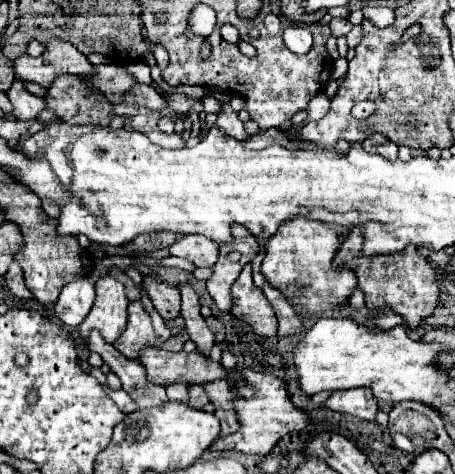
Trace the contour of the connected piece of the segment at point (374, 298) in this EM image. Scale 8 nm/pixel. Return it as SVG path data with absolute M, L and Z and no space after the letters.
M354 227L344 239L340 251L336 253L336 265L350 267L358 277L358 287L364 291L366 307L392 307L404 321L414 329L422 319L432 315L438 303L438 283L436 273L426 257L420 255L418 247L408 245L404 251L378 255L378 257L362 257L362 227Z

